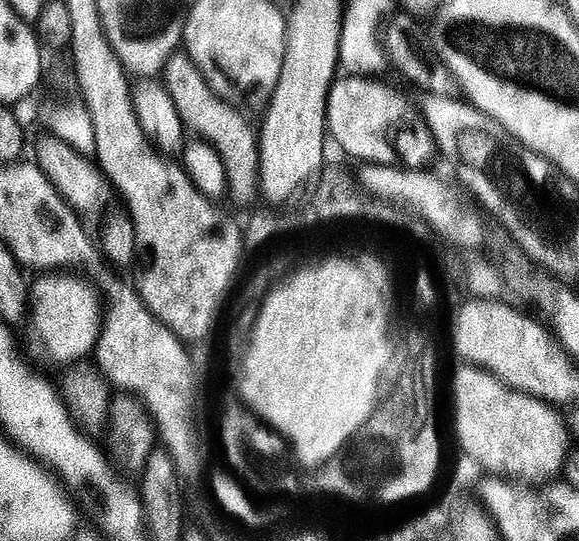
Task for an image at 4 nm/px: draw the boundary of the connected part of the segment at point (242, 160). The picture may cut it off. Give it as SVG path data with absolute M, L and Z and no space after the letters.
M175 53L170 56L161 74L161 81L168 89L168 95L175 102L176 111L184 121L186 130L192 131L202 142L212 145L223 161L227 173L232 199L251 201L258 196L259 142L256 128L245 119L242 110L223 101L211 89L201 71L194 65L188 54Z

